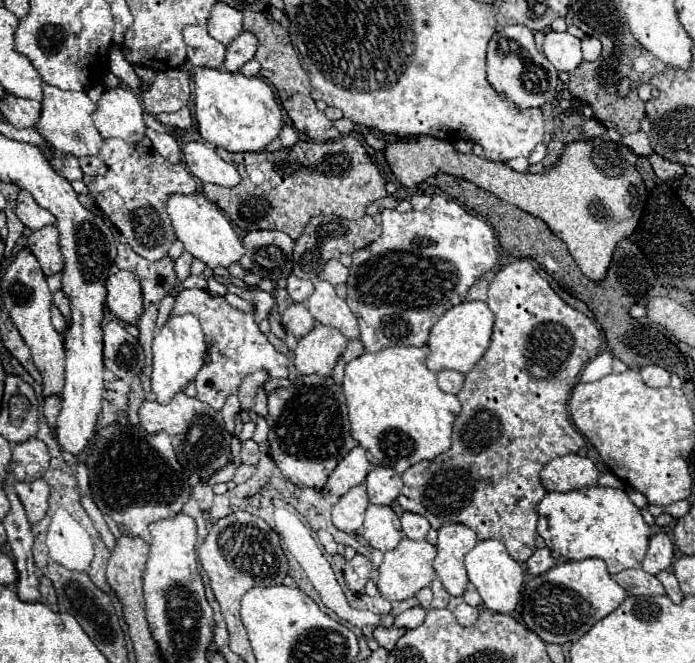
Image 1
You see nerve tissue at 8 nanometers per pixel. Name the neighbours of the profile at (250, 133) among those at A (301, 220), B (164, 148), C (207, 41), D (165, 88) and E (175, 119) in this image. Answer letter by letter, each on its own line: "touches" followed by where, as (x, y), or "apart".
A: touches (239, 151)
B: apart
C: touches (208, 66)
D: touches (192, 86)
E: touches (193, 117)

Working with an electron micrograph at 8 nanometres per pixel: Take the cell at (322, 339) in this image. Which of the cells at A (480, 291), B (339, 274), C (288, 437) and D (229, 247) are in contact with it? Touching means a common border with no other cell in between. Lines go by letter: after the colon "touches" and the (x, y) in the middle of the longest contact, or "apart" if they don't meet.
A: apart
B: apart
C: touches (314, 374)
D: apart

